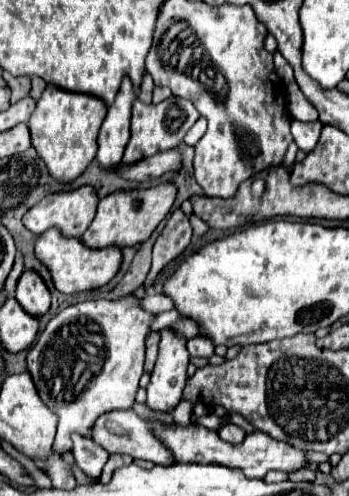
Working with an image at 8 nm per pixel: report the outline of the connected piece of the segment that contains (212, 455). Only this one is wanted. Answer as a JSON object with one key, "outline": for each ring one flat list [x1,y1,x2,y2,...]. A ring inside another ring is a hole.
{"outline":[[147,421,147,425,151,427,153,435,173,453,175,461,193,461,193,463,209,463,209,461,217,461,229,467,239,467,245,469,245,473,249,473,249,477,265,477,267,471,271,469,283,469,283,471,293,471,299,469,301,465,305,465,305,455,303,451,299,451,297,447,285,443,285,441,277,441,273,437,269,437,267,433,261,431,253,431,249,435,245,435,245,441,239,445,227,443,223,441,217,431,207,429,203,425,191,423,191,425,165,425,161,421]]}

